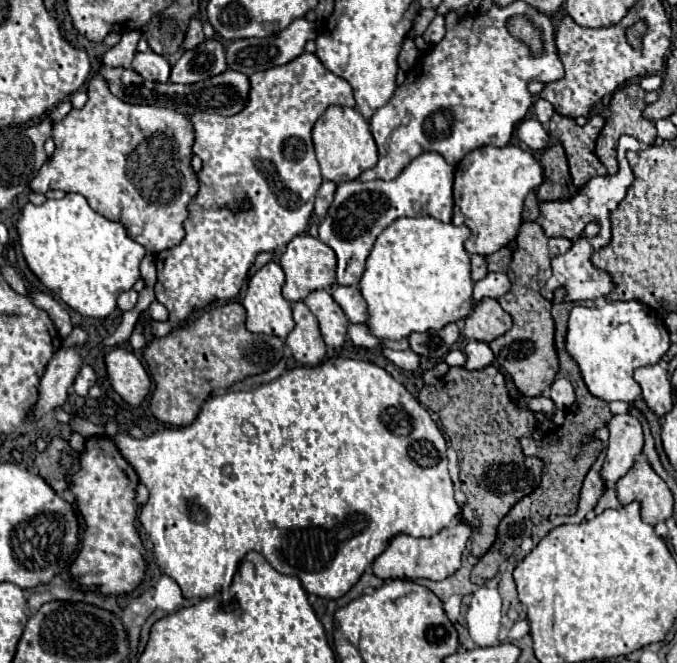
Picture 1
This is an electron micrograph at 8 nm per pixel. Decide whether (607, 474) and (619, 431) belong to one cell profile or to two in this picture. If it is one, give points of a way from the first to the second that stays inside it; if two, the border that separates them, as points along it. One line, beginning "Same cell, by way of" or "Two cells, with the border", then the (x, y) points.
Same cell, by way of (618, 453)

